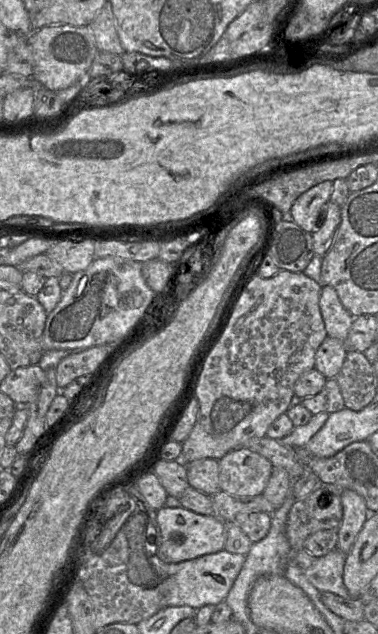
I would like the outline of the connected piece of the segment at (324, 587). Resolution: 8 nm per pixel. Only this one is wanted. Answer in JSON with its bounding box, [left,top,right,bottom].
[303,548,350,598]

